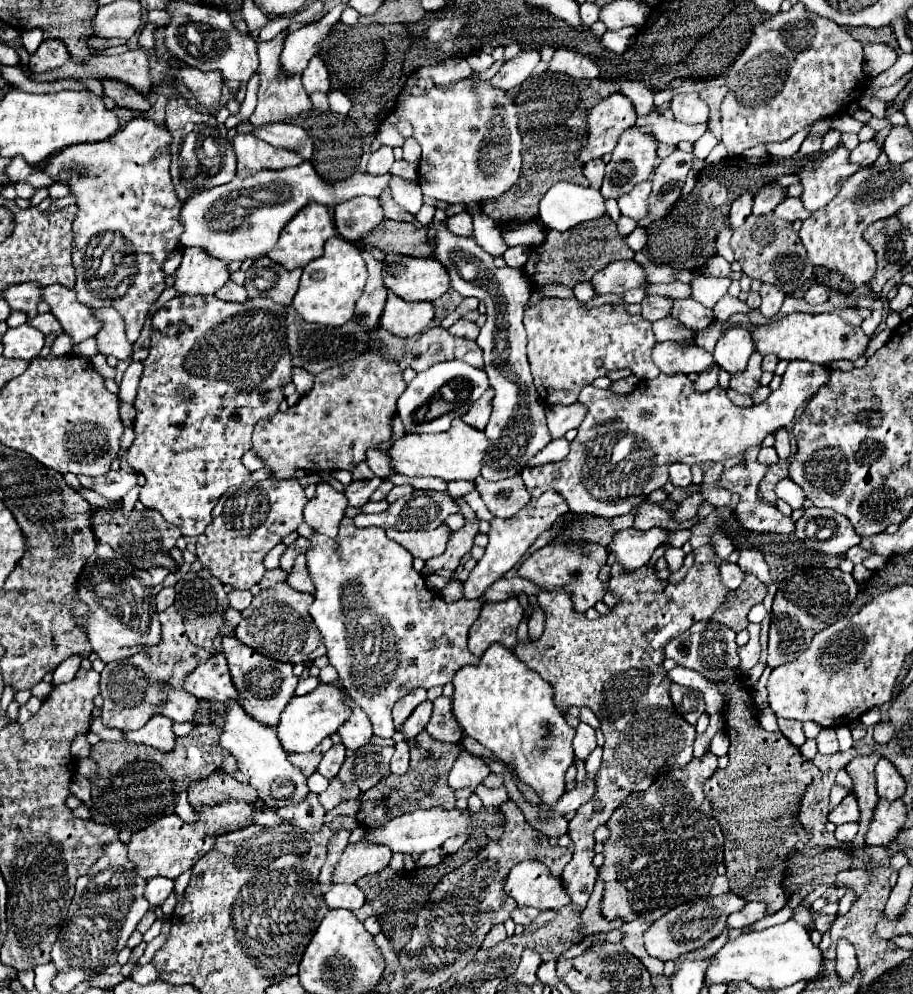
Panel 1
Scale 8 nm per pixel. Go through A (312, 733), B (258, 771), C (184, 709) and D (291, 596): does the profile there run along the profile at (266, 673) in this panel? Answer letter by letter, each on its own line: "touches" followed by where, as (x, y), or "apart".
A: touches (283, 710)
B: touches (253, 716)
C: apart
D: touches (261, 652)

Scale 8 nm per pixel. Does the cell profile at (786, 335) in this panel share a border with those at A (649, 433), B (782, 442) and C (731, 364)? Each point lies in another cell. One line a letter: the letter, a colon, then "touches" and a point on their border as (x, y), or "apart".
A: touches (810, 362)
B: apart
C: touches (752, 341)

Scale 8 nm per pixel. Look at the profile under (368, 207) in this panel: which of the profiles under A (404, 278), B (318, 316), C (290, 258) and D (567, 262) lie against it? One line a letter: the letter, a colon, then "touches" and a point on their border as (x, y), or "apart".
A: apart
B: touches (346, 239)
C: touches (334, 222)
D: apart

